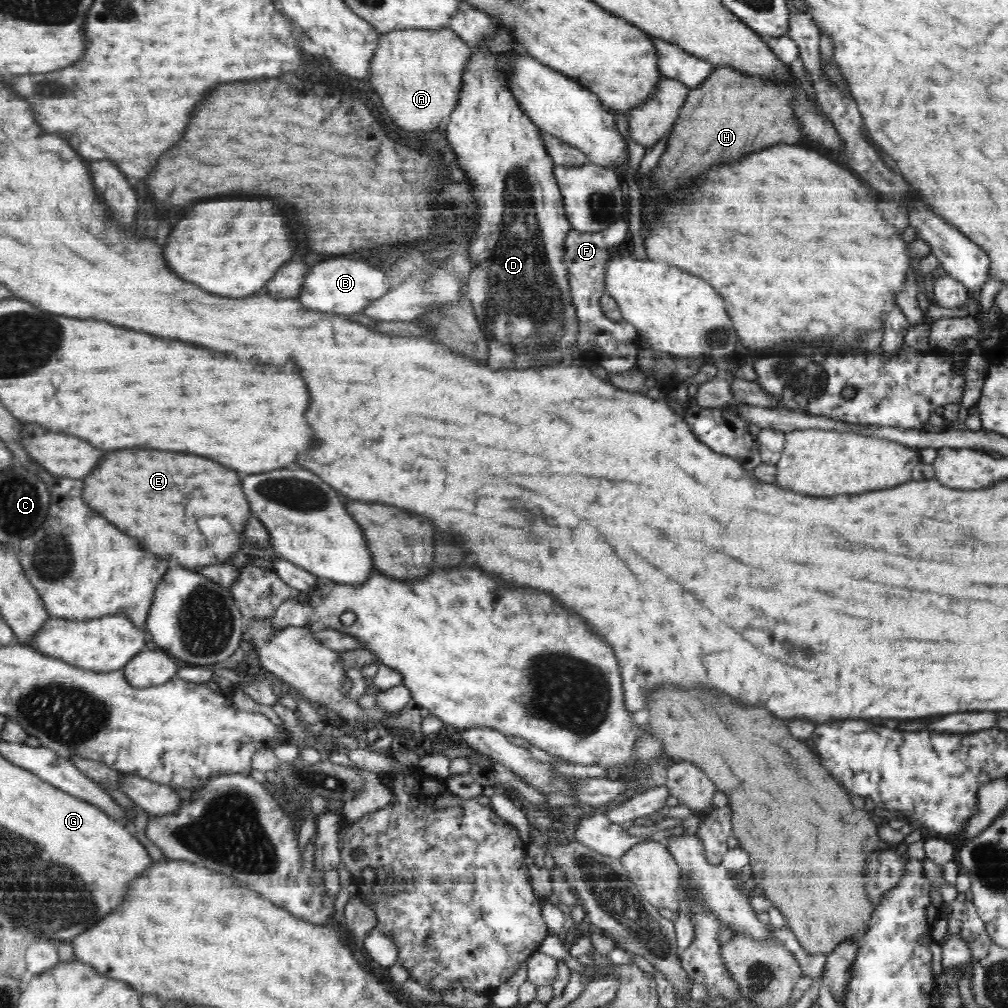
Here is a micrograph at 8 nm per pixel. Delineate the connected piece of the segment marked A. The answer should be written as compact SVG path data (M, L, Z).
M450 26L440 30L424 30L423 28L406 28L392 30L381 35L376 52L370 62L369 81L380 96L384 110L396 122L398 128L408 132L434 132L440 124L446 124L460 96L461 75L473 51Z

